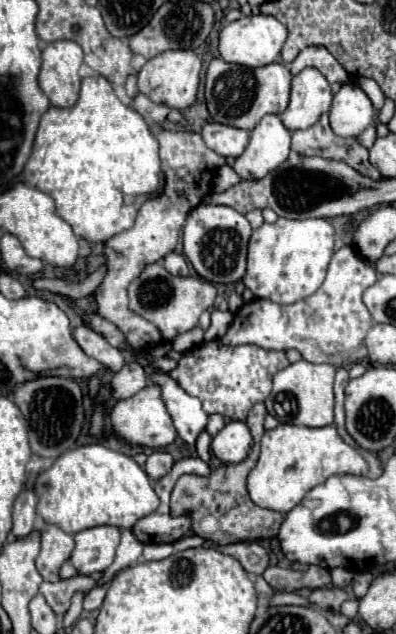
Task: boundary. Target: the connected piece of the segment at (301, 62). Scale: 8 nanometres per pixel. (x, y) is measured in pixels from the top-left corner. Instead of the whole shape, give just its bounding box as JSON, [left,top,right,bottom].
[291,46,349,84]

